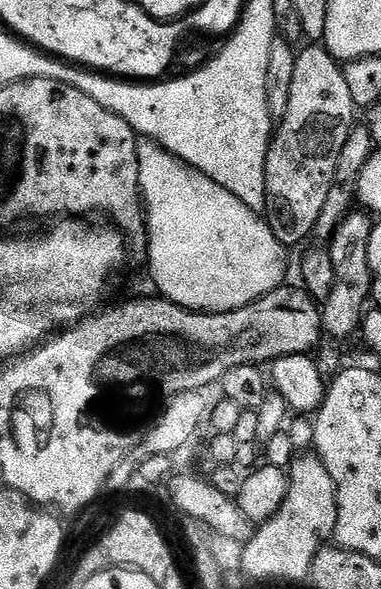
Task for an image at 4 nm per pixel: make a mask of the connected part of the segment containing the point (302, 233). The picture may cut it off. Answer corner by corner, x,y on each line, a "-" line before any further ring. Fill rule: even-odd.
303,46
296,54
296,74
292,76
288,113
284,113
273,132
266,162
264,218
269,223
272,233
276,233
278,240
288,249
294,249
297,243
305,244
305,239
309,240
313,236
316,217
320,217
320,209
324,209
328,189
332,189
332,181
336,177
336,161
340,161
340,149
344,149
344,141
348,141
351,129
356,126
356,108
352,101
352,93
348,90
348,81
344,81
343,64
332,58
325,46
308,46
312,47

